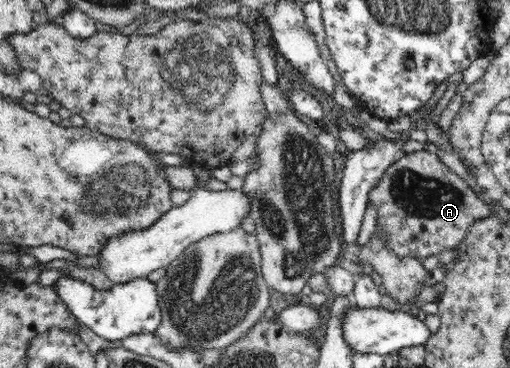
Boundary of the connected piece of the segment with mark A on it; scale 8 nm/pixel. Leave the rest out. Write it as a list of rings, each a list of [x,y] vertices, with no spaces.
[[[425,149],[397,157],[370,192],[369,202],[378,210],[377,228],[387,236],[391,251],[422,259],[446,248],[456,250],[474,222],[494,216],[493,205],[480,199],[436,154]]]

